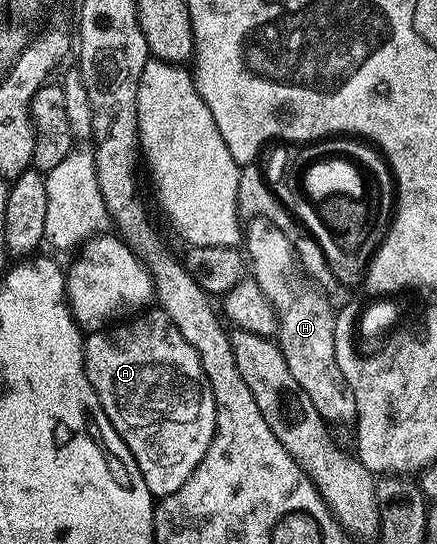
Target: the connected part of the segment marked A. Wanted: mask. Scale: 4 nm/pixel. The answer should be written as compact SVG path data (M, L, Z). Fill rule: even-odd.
M145 310L124 322L114 323L108 328L102 328L99 332L91 332L85 336L85 373L91 386L95 386L95 394L99 394L103 414L107 414L111 426L115 426L115 430L119 434L119 438L123 438L127 450L131 450L131 454L139 466L139 474L143 474L143 482L147 482L149 493L155 498L175 494L175 490L179 490L179 486L183 486L183 482L187 482L187 478L191 478L191 470L195 470L195 466L199 466L203 454L207 454L207 446L211 446L211 438L215 434L215 418L217 417L215 394L211 394L211 382L207 382L207 374L203 374L199 354L195 354L191 342L187 342L187 338L183 338L183 334L179 334L179 326L175 326L175 322L171 322L171 318L167 318L165 312Z

